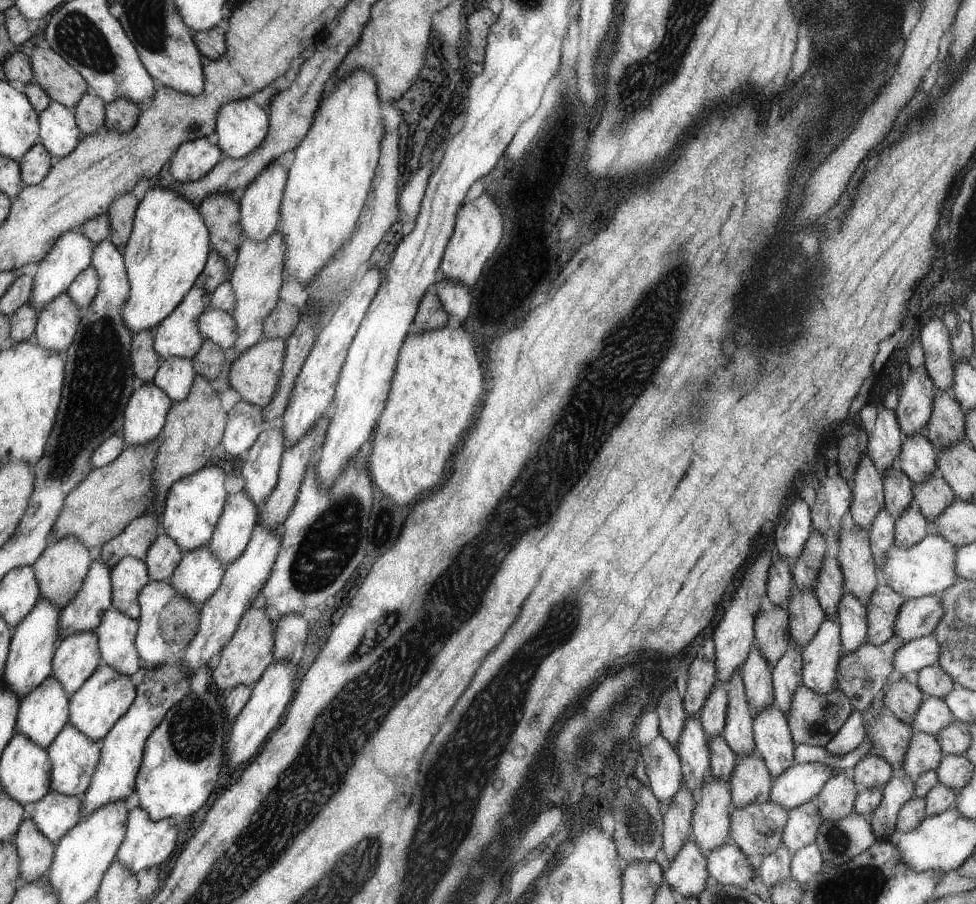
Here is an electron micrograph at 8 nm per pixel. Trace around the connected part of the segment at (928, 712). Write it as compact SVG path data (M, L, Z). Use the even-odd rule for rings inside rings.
M926 697L916 716L912 719L911 727L914 731L922 731L938 738L939 732L954 720L954 715L946 700Z

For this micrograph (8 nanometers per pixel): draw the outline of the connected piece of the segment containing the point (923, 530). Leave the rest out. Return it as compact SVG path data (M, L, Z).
M914 502L896 520L895 544L903 549L917 545L931 531L929 521L922 516L921 508Z

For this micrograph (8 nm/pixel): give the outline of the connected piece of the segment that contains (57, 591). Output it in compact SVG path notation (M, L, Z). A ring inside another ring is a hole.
M77 536L57 538L45 548L44 554L33 564L42 597L51 600L64 610L65 606L81 590L82 583L85 582L86 575L92 564L92 556L90 556L88 547Z

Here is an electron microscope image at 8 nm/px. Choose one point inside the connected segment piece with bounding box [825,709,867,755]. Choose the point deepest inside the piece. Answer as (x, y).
(851, 736)

